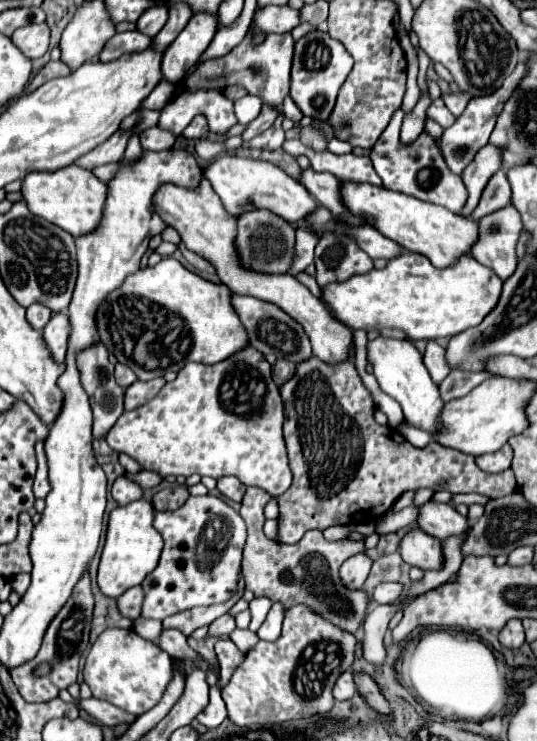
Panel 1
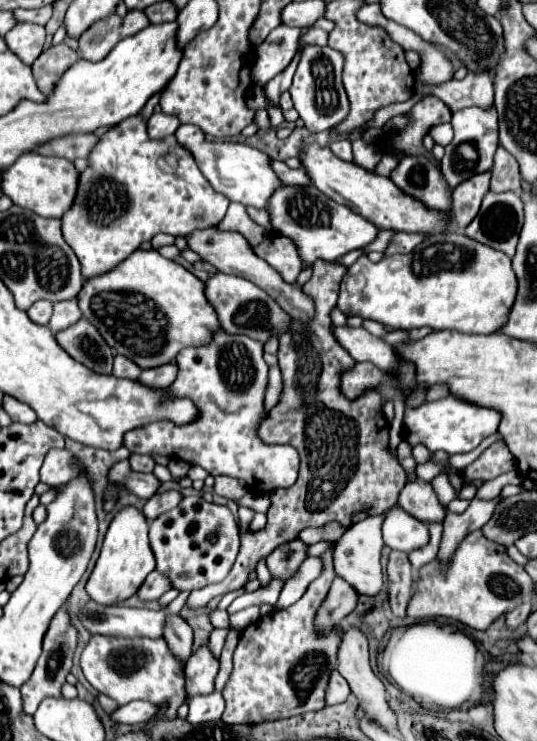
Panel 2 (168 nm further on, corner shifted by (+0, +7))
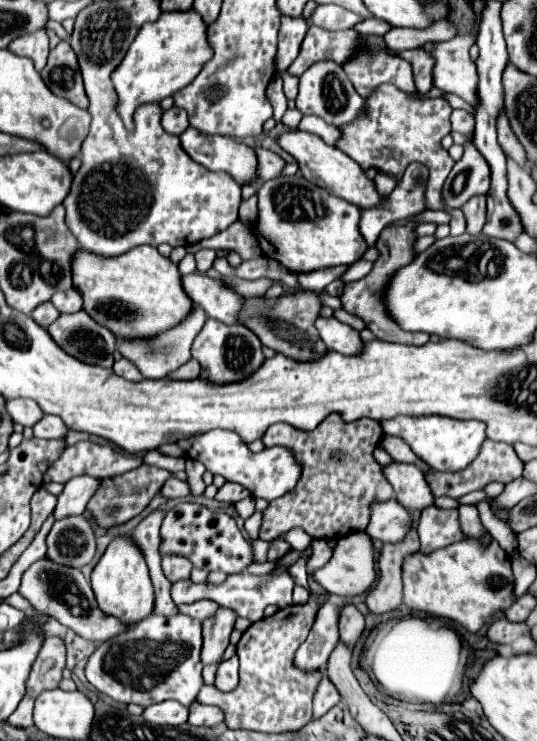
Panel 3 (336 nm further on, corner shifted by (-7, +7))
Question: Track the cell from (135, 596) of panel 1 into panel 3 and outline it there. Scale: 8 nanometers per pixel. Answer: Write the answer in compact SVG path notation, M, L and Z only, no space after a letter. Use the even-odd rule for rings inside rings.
M164 555L162 557L162 569L170 581L176 581L180 577L190 577L192 563L180 555Z

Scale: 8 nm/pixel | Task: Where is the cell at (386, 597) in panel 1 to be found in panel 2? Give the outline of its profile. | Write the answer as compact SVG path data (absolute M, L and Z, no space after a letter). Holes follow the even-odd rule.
M383 515L367 517L365 521L359 521L357 525L351 525L347 533L337 541L337 547L333 551L333 565L335 573L349 581L357 593L361 595L377 595L383 589L383 571L381 571L381 552L384 546L381 526L385 521Z

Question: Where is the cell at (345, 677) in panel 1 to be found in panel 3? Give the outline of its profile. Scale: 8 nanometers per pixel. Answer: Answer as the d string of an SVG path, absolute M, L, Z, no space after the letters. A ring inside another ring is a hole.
M322 677L322 679L320 679L320 685L316 687L316 693L314 693L312 717L314 717L314 719L322 717L322 715L328 713L338 701L340 701L340 695L336 693L336 689L332 689L332 683L330 683L326 677Z

